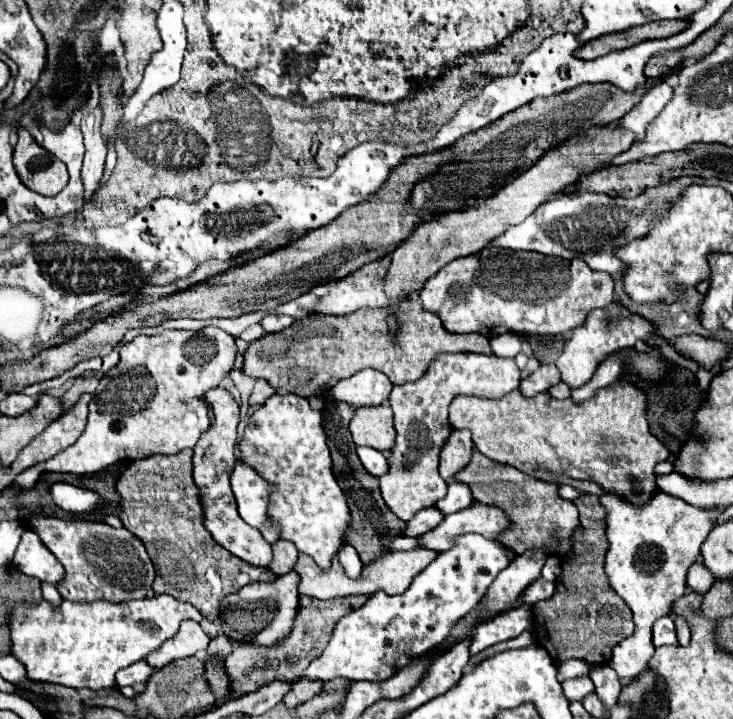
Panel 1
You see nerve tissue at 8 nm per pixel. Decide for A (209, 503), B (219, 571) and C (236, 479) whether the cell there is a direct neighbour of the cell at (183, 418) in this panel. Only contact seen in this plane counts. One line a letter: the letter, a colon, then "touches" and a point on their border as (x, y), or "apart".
A: touches (205, 402)
B: touches (159, 453)
C: apart

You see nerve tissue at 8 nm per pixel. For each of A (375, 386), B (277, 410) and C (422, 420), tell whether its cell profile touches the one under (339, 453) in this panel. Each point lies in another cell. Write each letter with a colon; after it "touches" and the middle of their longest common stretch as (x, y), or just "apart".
A: touches (340, 401)
B: touches (335, 477)
C: touches (385, 503)

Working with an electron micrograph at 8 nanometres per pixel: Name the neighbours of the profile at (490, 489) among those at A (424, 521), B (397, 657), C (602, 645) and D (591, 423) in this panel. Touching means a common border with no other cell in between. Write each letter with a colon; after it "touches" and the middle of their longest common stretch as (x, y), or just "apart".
A: apart
B: touches (502, 545)
C: touches (575, 529)
D: touches (502, 463)

